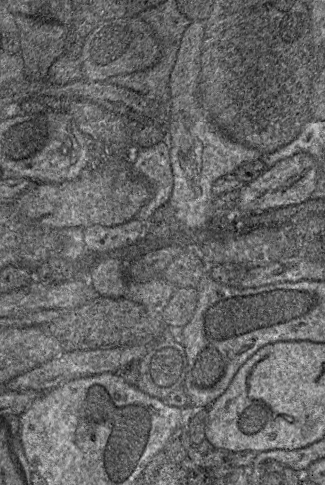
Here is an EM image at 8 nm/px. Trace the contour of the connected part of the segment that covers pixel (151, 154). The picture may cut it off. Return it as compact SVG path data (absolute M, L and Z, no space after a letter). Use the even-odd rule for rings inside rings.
M162 140L151 147L138 148L131 145L128 149L129 162L133 164L133 170L136 175L143 178L152 188L152 196L134 218L142 222L148 222L154 212L169 202L174 185L172 166L170 162L170 149L168 140Z

